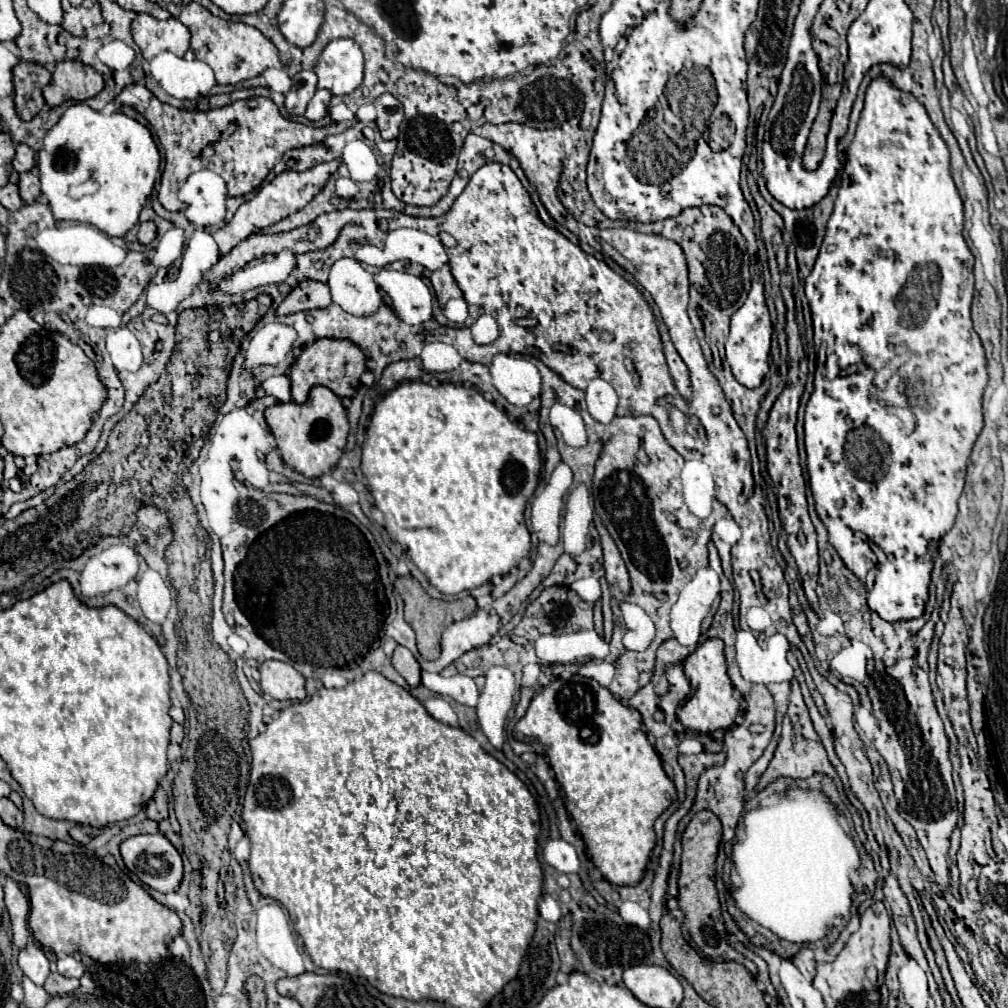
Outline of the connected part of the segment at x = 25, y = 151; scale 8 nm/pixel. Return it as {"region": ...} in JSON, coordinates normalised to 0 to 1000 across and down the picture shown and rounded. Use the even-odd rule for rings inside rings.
{"region":[[[24,142],[16,144],[16,156],[14,156],[14,160],[12,160],[12,166],[14,166],[18,172],[32,170],[32,166],[34,166],[34,150],[32,150],[28,144],[24,144]]]}

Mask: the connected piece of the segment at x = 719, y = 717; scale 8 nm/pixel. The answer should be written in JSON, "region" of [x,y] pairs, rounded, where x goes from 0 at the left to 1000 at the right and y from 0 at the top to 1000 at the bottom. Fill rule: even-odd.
{"region":[[[700,634],[696,640],[692,640],[692,644],[687,650],[681,652],[679,668],[685,676],[687,686],[671,705],[675,717],[681,723],[696,729],[708,727],[710,723],[724,723],[734,705],[734,697],[728,693],[728,682],[724,678],[724,672],[720,670],[718,638],[714,634]]]}

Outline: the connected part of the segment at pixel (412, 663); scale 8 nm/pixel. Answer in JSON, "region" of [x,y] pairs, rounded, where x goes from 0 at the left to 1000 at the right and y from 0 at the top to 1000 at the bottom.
{"region":[[[393,642],[389,648],[389,660],[391,664],[403,674],[403,678],[407,682],[415,682],[417,680],[417,660],[411,654],[411,650],[403,644],[403,642]]]}

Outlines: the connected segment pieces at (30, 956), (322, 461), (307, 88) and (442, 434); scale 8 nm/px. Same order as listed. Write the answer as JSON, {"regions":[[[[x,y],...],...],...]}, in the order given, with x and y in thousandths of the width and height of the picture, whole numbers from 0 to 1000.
{"regions":[[[[30,934],[24,941],[20,941],[18,957],[20,957],[22,965],[36,977],[44,977],[44,973],[50,965],[48,949],[44,947],[44,943],[34,934]]],[[[312,384],[306,392],[306,398],[300,402],[274,400],[262,408],[262,414],[276,439],[282,459],[302,473],[310,475],[327,469],[341,449],[345,434],[343,406],[325,384]]],[[[298,70],[290,76],[290,88],[284,92],[282,104],[288,114],[302,114],[306,100],[310,98],[313,90],[313,72],[308,70]]],[[[407,378],[385,388],[371,404],[367,422],[363,426],[363,438],[359,443],[359,469],[365,475],[365,485],[371,493],[371,501],[381,509],[381,525],[387,529],[387,533],[393,539],[403,543],[407,555],[425,572],[427,580],[431,580],[437,588],[442,588],[442,590],[452,590],[452,588],[476,582],[484,578],[490,570],[502,570],[508,563],[516,559],[516,555],[520,555],[526,549],[526,529],[520,521],[520,503],[528,493],[528,489],[532,487],[536,463],[538,459],[536,459],[536,447],[534,447],[534,434],[530,430],[522,428],[512,418],[506,418],[500,408],[496,408],[488,398],[482,398],[472,386],[450,382],[450,380],[429,384],[419,378]]]]}

